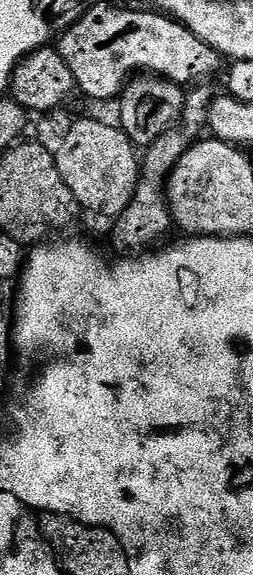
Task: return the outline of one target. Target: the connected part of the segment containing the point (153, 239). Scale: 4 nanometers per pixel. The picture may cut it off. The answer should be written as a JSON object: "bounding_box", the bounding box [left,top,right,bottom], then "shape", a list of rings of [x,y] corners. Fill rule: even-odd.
{"bounding_box":[113,87,214,251],"shape":[[[194,87],[185,94],[186,102],[180,124],[170,128],[145,150],[140,161],[138,186],[134,198],[128,207],[113,222],[114,241],[122,251],[146,251],[157,246],[162,236],[172,229],[170,205],[166,202],[166,185],[170,181],[172,171],[180,163],[180,159],[207,132],[210,124],[210,108],[214,102],[212,93],[206,87]]]}

